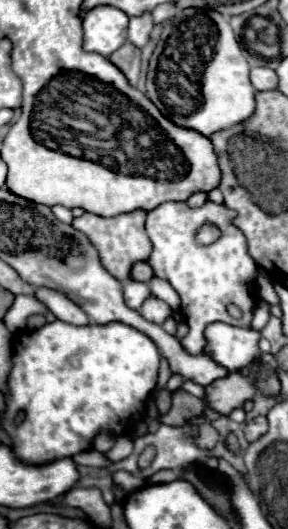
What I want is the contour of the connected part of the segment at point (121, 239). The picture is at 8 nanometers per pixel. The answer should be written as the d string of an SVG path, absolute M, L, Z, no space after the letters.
M132 211L132 213L124 213L124 215L118 215L118 217L110 217L110 219L94 215L94 213L84 213L82 217L76 217L72 221L72 225L78 231L88 235L88 239L96 245L96 249L100 253L102 265L116 279L128 279L132 265L136 261L146 261L150 257L150 253L152 253L152 243L150 243L148 235L146 235L144 219L146 219L144 211Z

